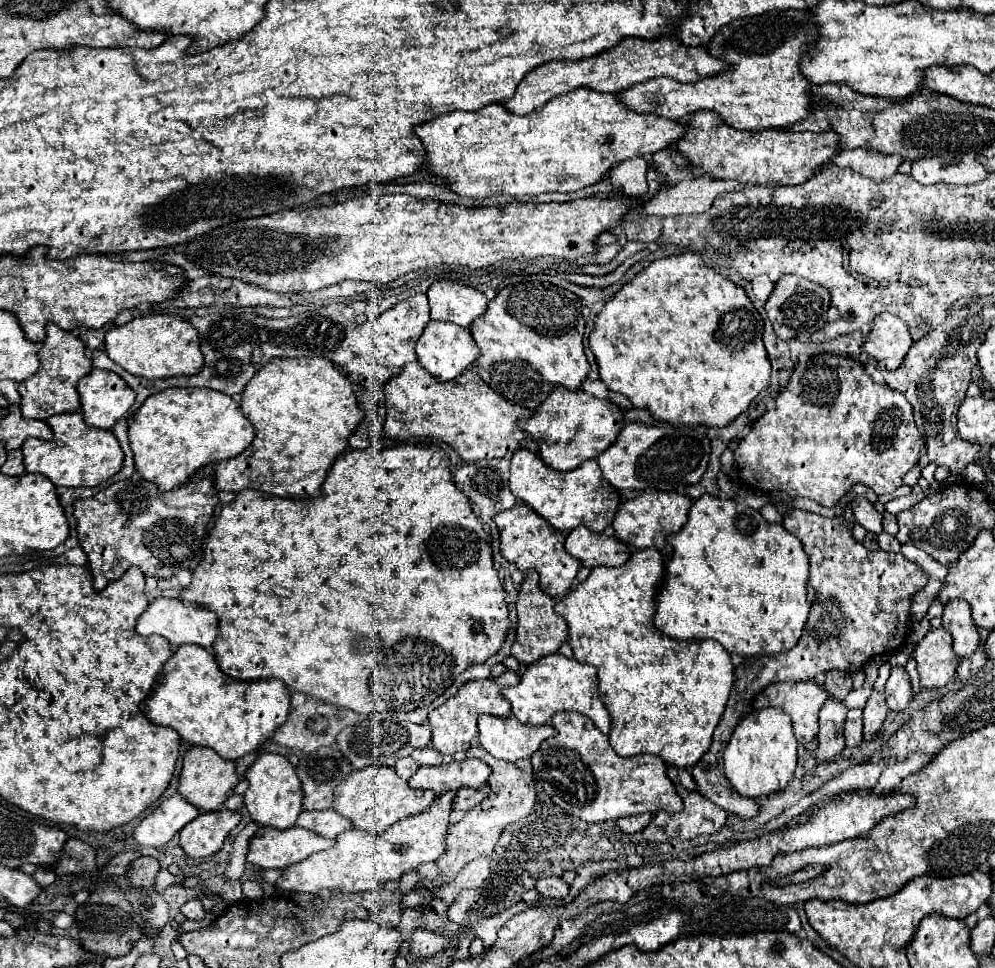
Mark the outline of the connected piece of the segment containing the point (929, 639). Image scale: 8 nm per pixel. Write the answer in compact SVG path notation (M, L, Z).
M942 627L930 629L926 633L926 637L914 649L914 659L920 675L920 685L924 689L944 687L956 677L958 659L952 651L952 637Z

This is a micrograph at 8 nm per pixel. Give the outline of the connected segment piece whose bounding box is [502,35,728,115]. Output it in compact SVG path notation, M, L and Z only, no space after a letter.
M666 35L654 41L626 37L614 49L604 51L600 55L578 59L578 61L550 61L550 63L540 65L538 69L532 69L518 85L516 95L504 101L502 105L516 115L528 115L530 111L544 107L550 99L570 93L576 87L588 87L588 89L602 91L602 93L622 93L624 89L630 89L638 83L644 83L656 77L672 77L680 83L696 83L700 79L718 75L726 69L728 69L728 63L712 57L706 47L702 45L688 47L678 37Z

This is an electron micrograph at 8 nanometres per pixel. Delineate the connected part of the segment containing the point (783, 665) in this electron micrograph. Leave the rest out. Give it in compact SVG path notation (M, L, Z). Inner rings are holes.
M790 509L786 511L782 525L804 543L804 551L810 559L810 585L816 591L814 603L810 607L810 617L794 649L776 657L750 657L736 669L732 695L714 731L712 747L704 759L692 767L692 777L700 795L724 811L736 813L740 817L754 817L758 813L758 805L756 801L740 797L722 775L722 751L734 727L746 715L750 715L754 695L774 681L810 681L816 675L828 673L832 669L854 673L860 671L870 657L896 651L904 645L904 635L908 635L912 597L928 581L924 579L924 573L920 573L920 569L902 553L868 551L862 543L852 539L850 529L838 519ZM748 673L756 673L756 681L754 677L748 677Z

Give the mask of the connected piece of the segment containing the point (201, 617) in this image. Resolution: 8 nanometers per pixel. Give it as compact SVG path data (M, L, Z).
M158 597L154 599L148 609L144 611L144 615L140 615L136 631L142 637L148 635L162 635L170 641L170 645L180 647L180 645L200 645L200 647L210 647L218 635L218 617L216 613L202 609L198 605L184 605L178 599L170 599L170 597Z

